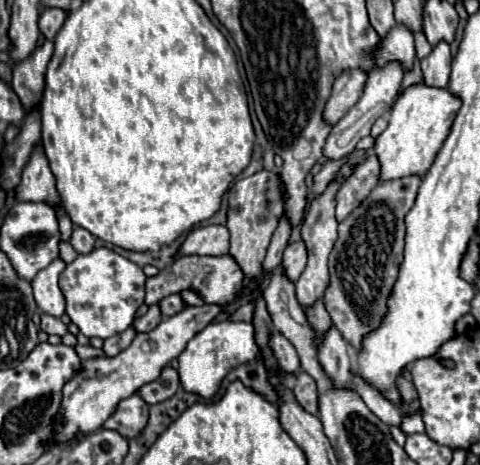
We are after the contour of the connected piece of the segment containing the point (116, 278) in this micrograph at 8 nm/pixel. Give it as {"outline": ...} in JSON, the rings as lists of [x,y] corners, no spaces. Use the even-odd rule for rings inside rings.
{"outline":[[[102,247],[78,255],[60,275],[60,289],[66,297],[66,313],[72,323],[86,337],[108,339],[132,325],[136,309],[144,303],[144,281],[146,275],[138,265]]]}

